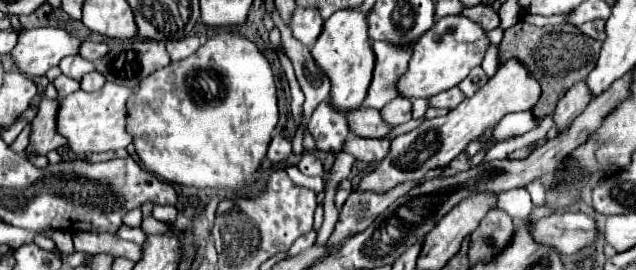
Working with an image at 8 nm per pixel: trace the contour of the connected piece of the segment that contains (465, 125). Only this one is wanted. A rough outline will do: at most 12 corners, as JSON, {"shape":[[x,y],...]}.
{"shape":[[517,58],[447,116],[393,138],[361,180],[381,194],[449,164],[505,114],[533,110]]}

